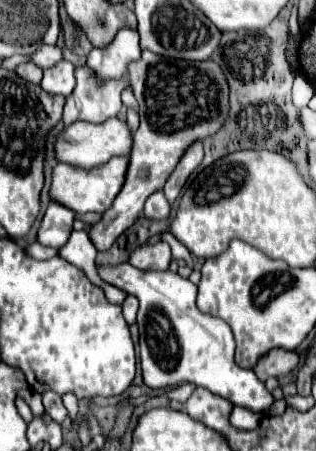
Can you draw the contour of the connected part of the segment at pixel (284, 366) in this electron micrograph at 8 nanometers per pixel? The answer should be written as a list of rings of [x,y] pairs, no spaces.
[[[271,349],[265,359],[261,359],[255,367],[259,379],[267,381],[269,377],[283,377],[289,375],[293,369],[299,367],[299,355],[287,349]]]

